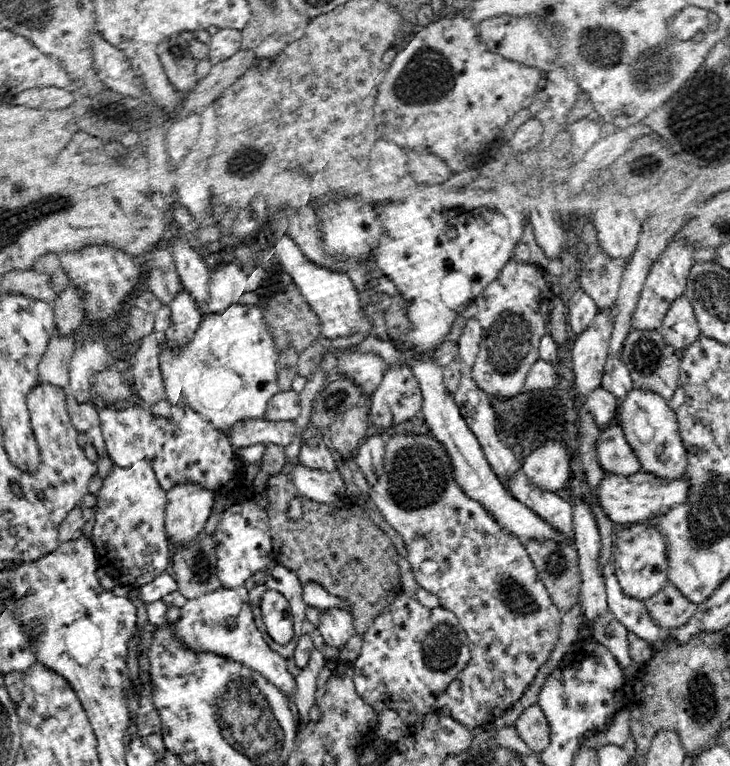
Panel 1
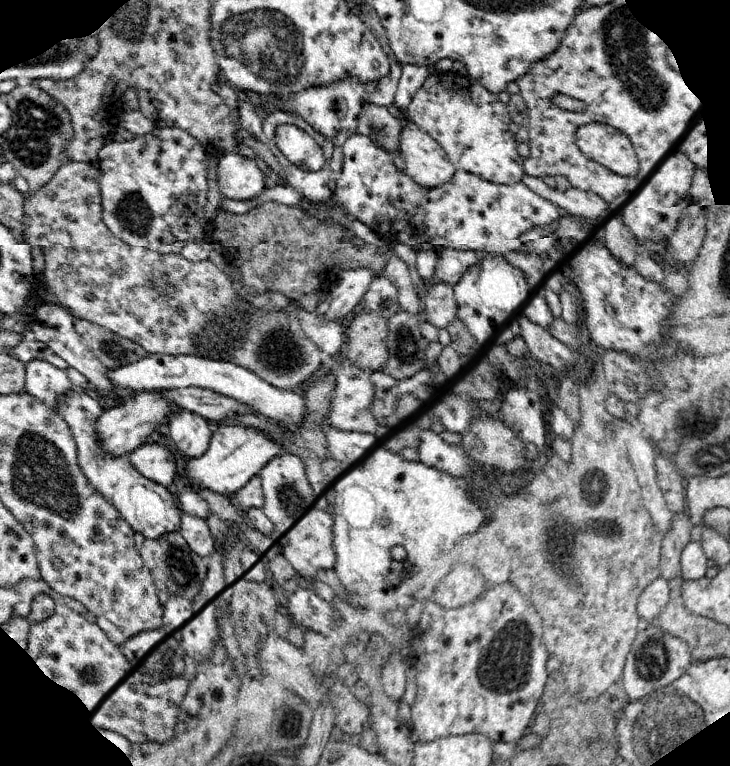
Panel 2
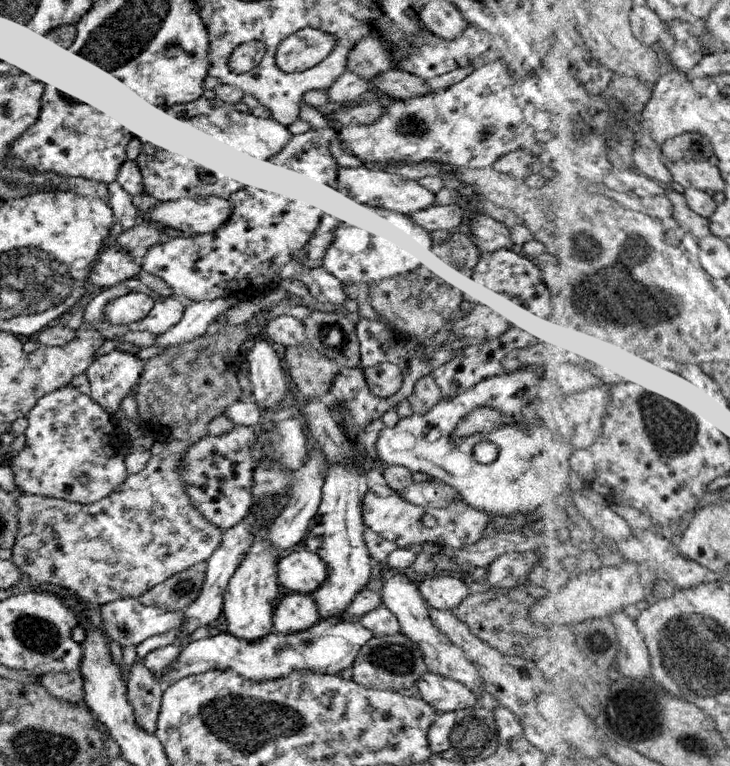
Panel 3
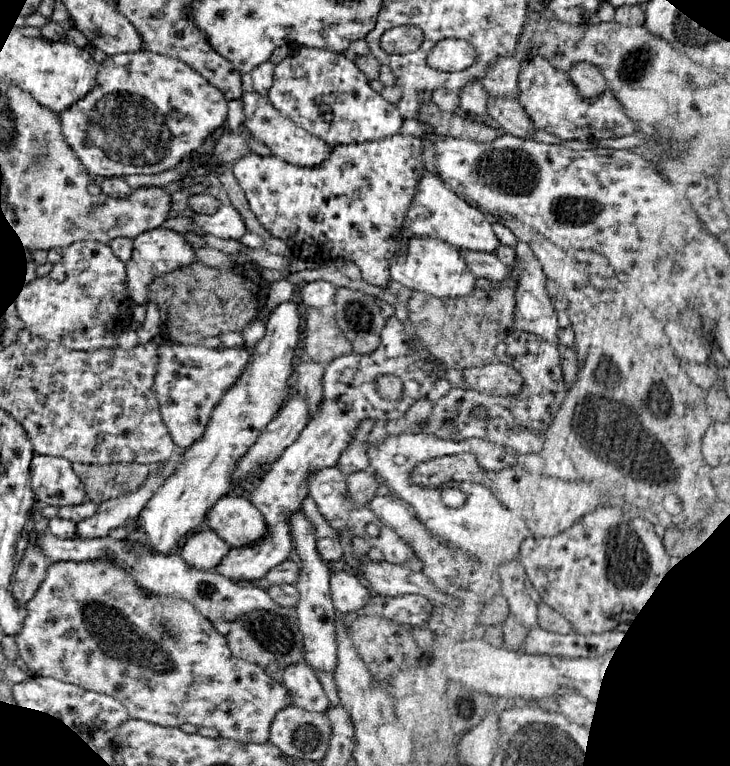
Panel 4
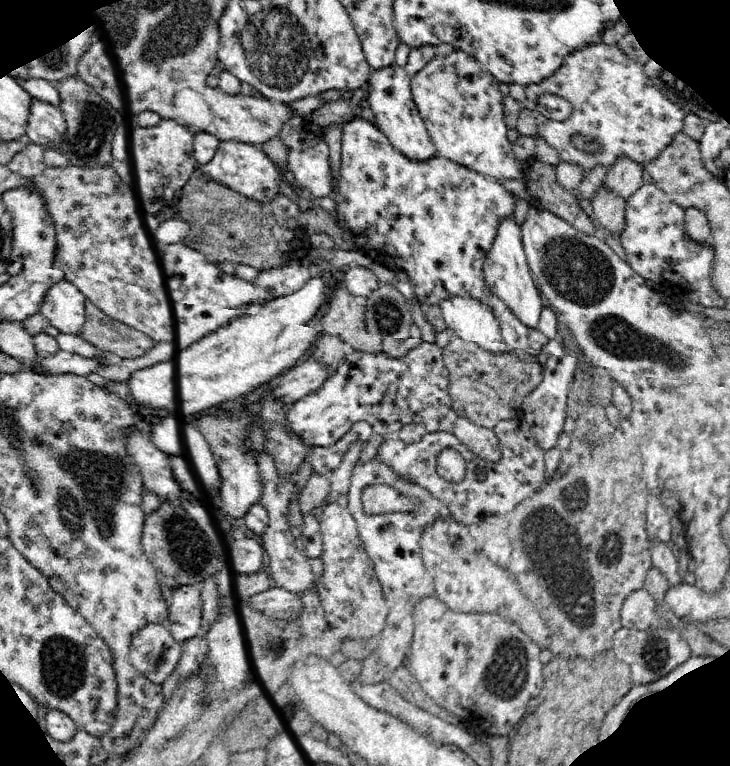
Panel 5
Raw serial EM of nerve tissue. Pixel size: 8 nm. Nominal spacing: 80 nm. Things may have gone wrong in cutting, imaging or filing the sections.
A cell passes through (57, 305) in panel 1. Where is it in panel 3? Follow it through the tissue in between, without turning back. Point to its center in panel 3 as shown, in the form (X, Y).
(399, 85)

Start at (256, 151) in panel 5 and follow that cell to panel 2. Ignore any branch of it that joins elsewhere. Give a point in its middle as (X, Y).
(238, 177)

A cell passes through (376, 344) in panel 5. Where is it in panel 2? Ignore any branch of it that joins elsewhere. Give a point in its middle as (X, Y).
(365, 344)

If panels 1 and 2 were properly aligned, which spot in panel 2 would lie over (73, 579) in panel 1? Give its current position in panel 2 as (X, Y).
(475, 48)

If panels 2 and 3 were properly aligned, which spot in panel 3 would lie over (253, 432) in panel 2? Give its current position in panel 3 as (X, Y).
(330, 514)

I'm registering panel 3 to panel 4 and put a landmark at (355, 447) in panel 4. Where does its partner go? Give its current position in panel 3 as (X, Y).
(380, 454)

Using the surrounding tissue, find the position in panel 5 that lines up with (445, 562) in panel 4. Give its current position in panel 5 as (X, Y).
(348, 583)

